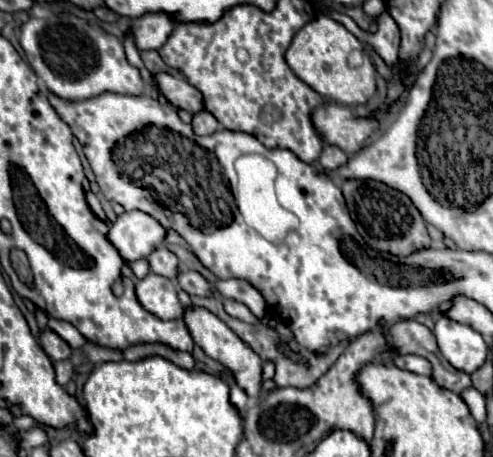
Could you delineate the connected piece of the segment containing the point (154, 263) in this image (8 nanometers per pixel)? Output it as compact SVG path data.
M158 247L150 257L148 257L148 263L152 267L152 273L156 275L162 275L162 277L168 277L168 279L176 279L178 277L178 271L180 271L180 261L178 257L168 251L166 247Z

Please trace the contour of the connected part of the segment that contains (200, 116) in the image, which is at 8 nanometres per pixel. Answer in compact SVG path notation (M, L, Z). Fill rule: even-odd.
M202 109L202 111L198 111L194 115L192 127L194 127L196 135L210 135L210 133L214 133L214 131L220 129L220 123L216 121L216 117L212 113L208 113L206 109Z

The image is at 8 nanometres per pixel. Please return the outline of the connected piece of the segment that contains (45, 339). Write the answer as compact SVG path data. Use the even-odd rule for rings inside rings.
M54 331L42 333L42 335L40 335L40 341L42 341L44 351L46 351L54 361L66 361L66 359L70 359L70 355L72 355L70 345L68 345L64 339L60 339Z

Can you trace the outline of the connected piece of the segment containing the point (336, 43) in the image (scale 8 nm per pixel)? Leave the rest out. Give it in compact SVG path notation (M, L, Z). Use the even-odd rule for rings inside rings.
M320 15L318 19L310 21L296 33L284 57L294 75L300 77L324 99L352 107L352 105L366 105L368 99L376 93L376 69L370 57L364 55L364 63L358 69L350 69L346 63L348 55L356 49L362 49L362 43L344 25L326 15Z

